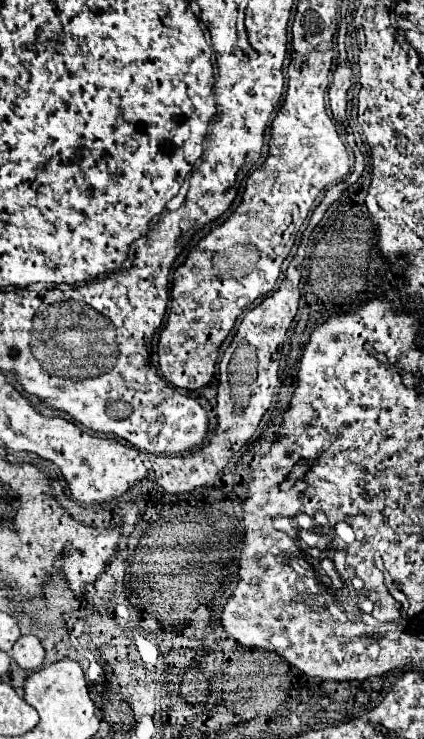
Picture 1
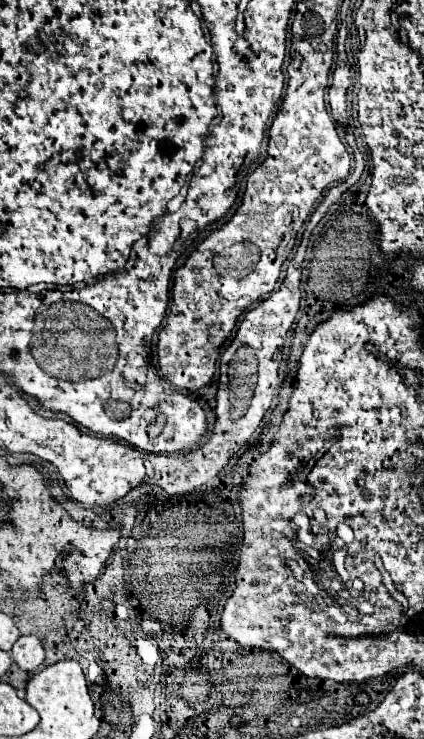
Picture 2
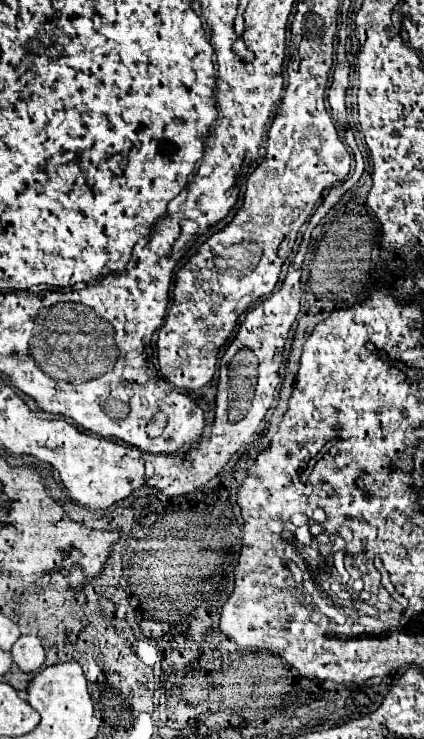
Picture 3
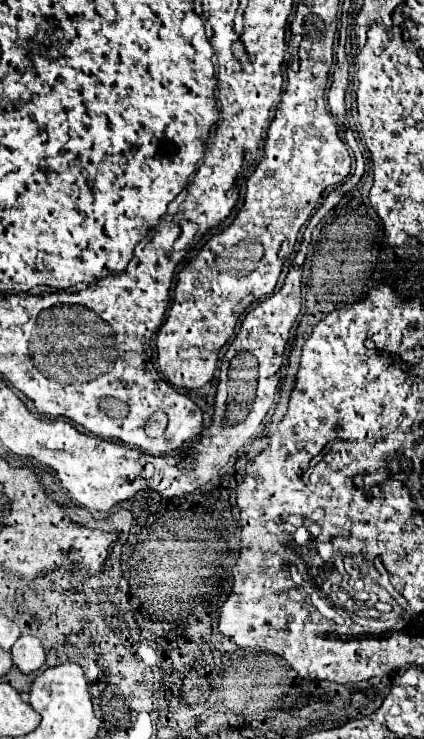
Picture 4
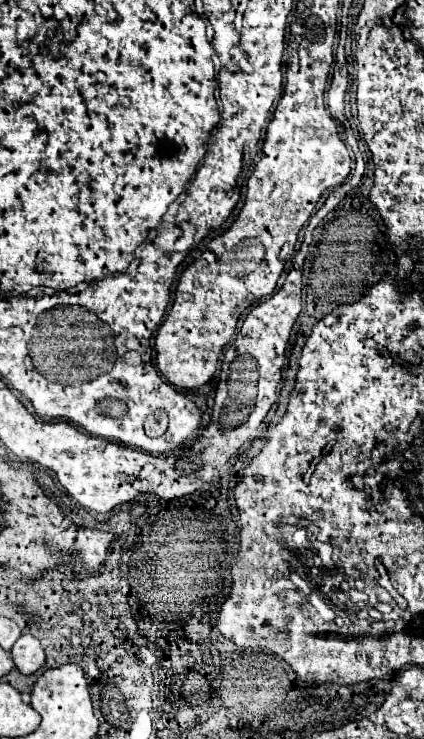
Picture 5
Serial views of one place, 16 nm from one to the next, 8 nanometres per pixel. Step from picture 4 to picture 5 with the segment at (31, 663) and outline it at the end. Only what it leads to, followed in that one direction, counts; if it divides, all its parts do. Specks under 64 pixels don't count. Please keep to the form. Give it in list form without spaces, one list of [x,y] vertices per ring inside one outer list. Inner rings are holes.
[[[22,634],[16,644],[12,646],[12,658],[16,668],[22,674],[34,674],[44,666],[44,648],[40,646],[40,640],[30,636],[30,634]]]

